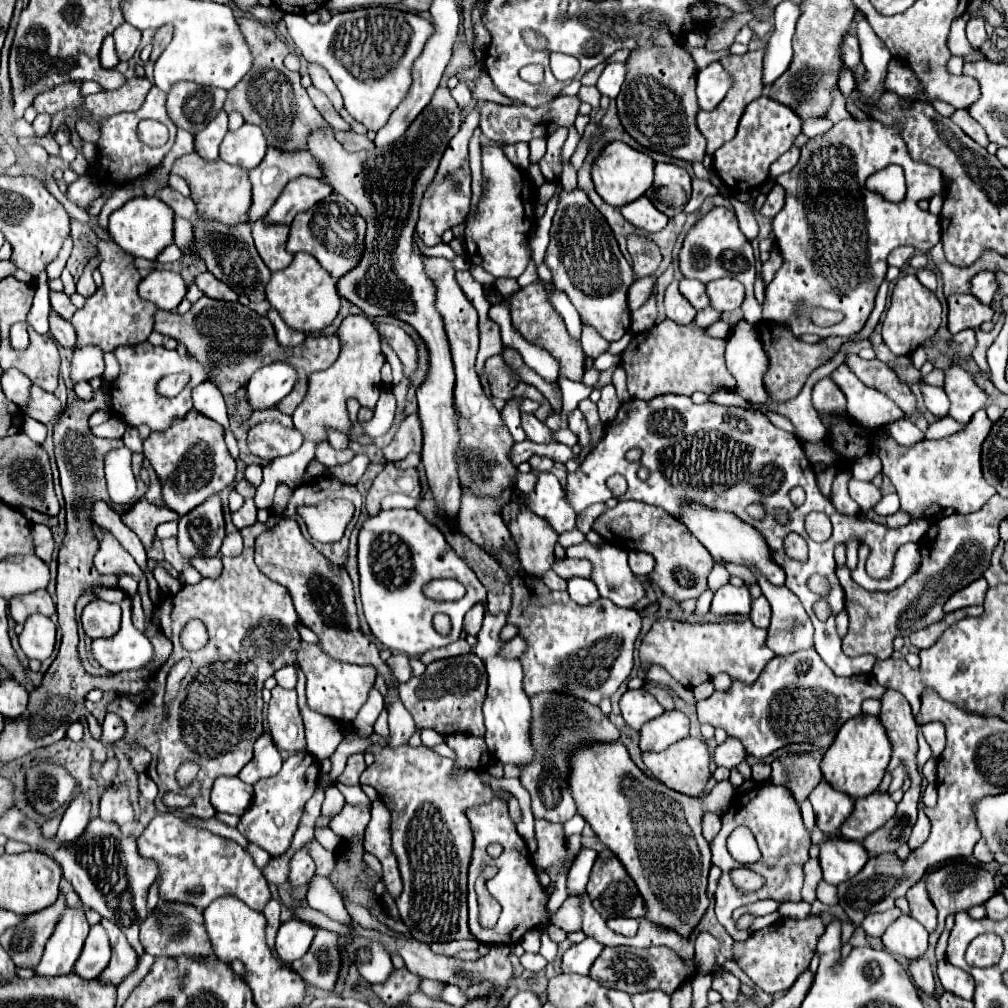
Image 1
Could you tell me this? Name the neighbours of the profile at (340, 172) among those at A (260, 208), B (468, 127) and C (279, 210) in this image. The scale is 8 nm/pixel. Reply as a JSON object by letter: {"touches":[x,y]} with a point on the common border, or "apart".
{"A":{"touches":[317,163]},"B":{"touches":[432,179]},"C":{"touches":[329,184]}}

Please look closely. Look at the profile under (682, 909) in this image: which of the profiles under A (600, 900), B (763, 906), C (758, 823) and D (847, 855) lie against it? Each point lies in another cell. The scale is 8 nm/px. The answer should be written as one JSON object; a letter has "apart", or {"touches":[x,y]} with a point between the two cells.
{"A":{"touches":[629,877]},"B":"apart","C":{"touches":[730,803]},"D":"apart"}

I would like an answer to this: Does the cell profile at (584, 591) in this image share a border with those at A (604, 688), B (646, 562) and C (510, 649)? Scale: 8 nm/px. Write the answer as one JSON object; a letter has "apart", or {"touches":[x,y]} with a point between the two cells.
{"A":{"touches":[580,603]},"B":"apart","C":"apart"}

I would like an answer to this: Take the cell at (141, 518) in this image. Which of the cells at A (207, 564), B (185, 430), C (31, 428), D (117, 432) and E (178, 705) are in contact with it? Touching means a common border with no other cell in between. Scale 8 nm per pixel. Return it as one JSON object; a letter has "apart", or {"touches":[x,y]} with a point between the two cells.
{"A":"apart","B":{"touches":[172,510]},"C":"apart","D":"apart","E":"apart"}

